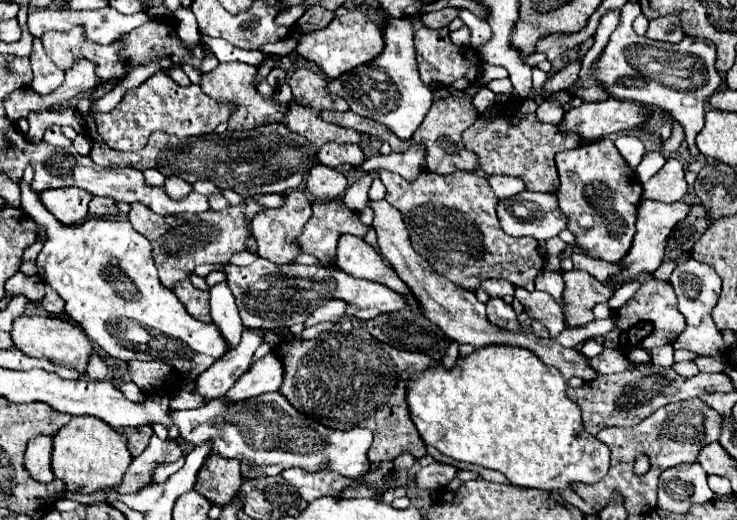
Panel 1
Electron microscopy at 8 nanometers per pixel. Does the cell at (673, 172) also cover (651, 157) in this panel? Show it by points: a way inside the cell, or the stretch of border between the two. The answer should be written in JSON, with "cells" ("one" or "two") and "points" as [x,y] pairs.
{"cells":"two","points":[[643,185],[654,174],[656,174],[656,172],[659,172],[662,169],[662,166],[666,164],[667,156]]}

